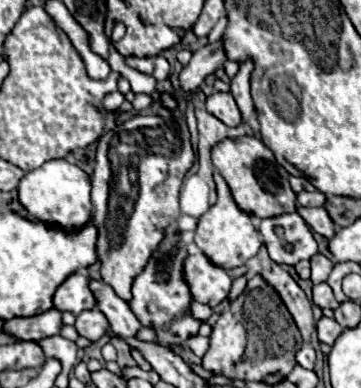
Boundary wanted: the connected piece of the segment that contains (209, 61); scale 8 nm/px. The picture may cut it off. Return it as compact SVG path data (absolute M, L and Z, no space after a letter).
M222 42L206 44L198 52L194 52L192 60L178 74L178 86L180 86L180 90L184 94L198 90L200 84L204 82L204 78L208 74L212 74L218 68L222 68L224 60L226 60L226 56L224 56L224 50L222 50Z

